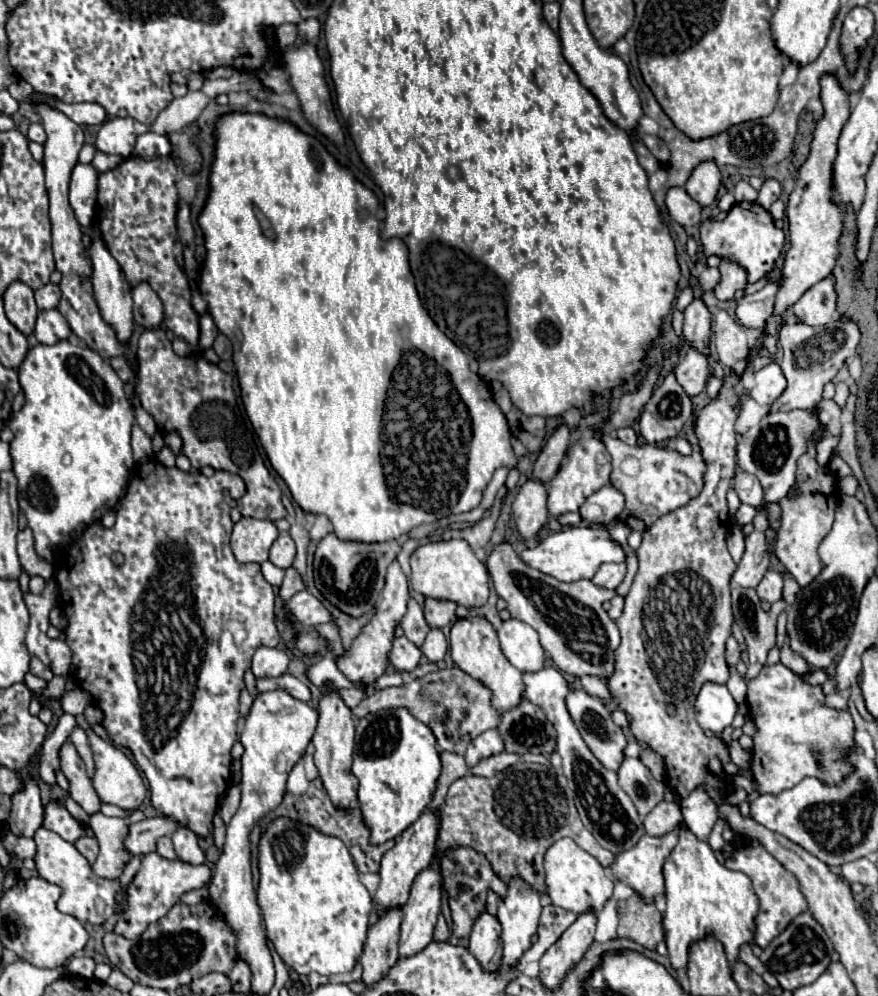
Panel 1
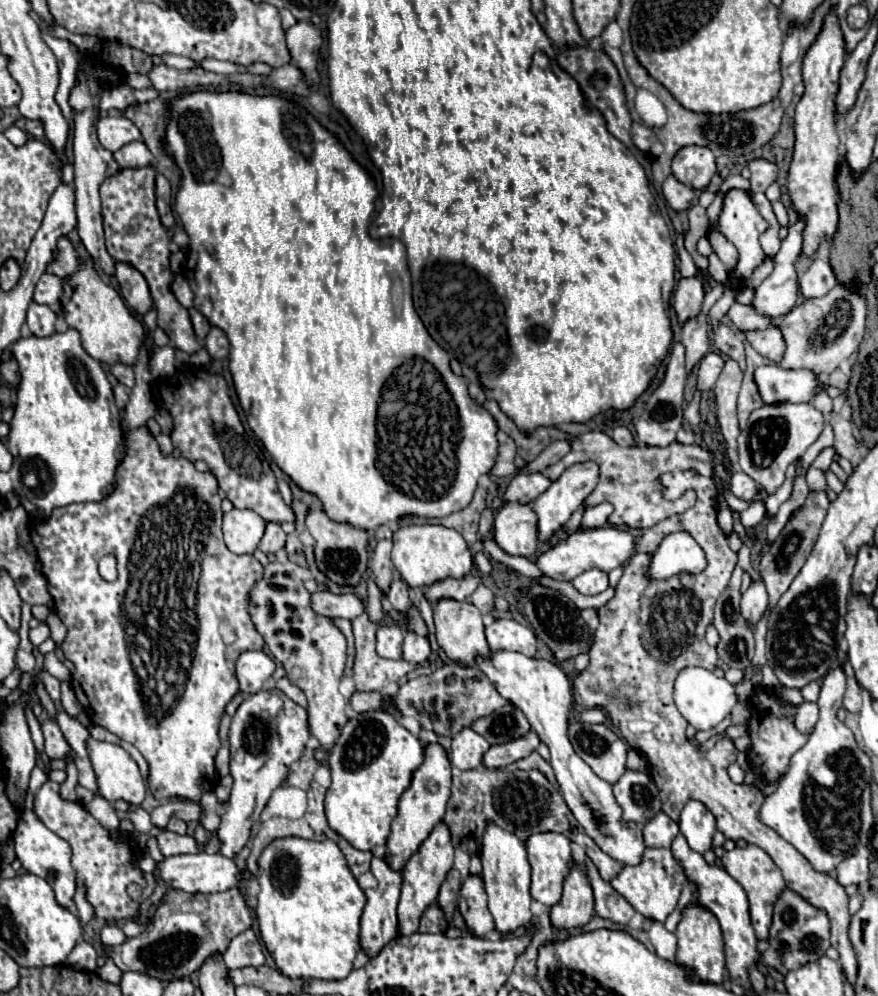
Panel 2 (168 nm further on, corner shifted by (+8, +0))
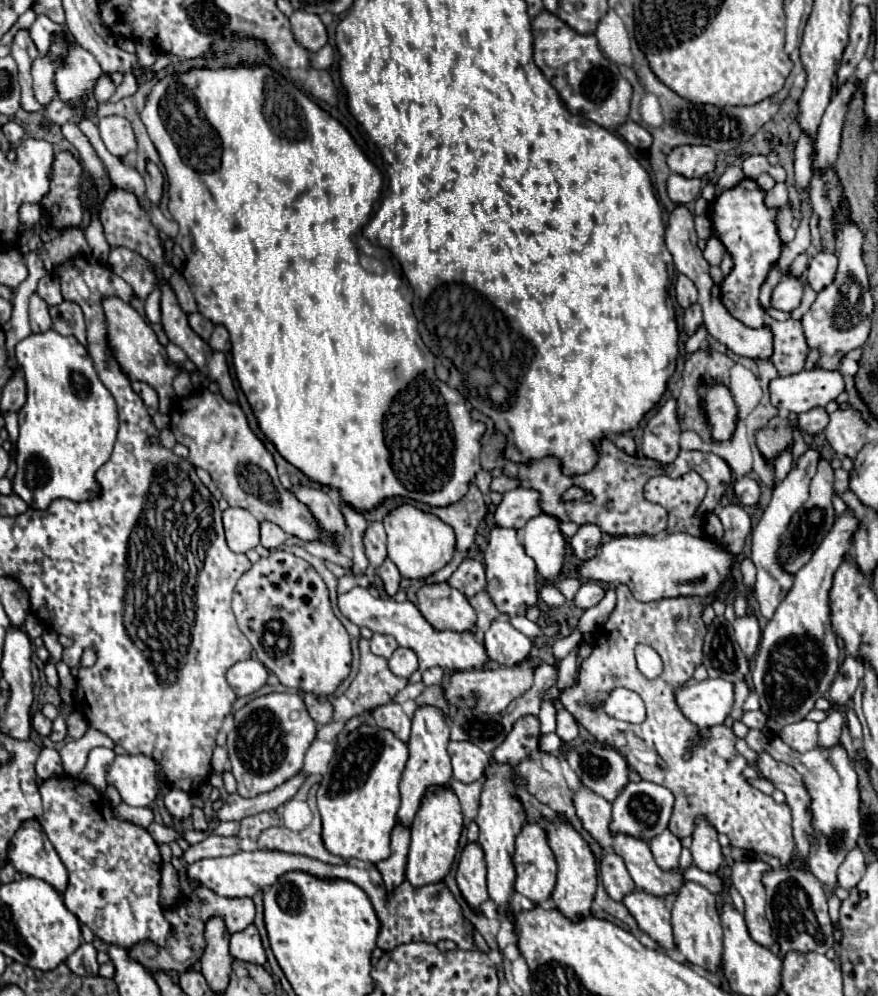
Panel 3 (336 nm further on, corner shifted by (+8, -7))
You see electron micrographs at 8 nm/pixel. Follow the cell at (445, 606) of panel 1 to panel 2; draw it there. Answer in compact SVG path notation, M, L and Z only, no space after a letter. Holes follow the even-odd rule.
M465 576L463 580L453 580L453 578L447 578L443 582L435 582L433 586L425 588L423 594L425 598L429 600L429 604L437 604L439 600L443 598L451 598L451 600L459 600L459 602L465 602L473 592L475 588L481 584L481 580L477 576Z

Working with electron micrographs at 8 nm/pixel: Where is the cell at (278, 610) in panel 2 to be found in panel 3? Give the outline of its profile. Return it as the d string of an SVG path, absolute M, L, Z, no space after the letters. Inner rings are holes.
M275 549L269 557L261 557L249 571L245 571L233 591L233 613L239 629L253 645L257 659L277 675L289 689L303 689L321 699L329 699L339 683L349 675L351 647L349 633L333 613L329 591L319 573L301 557L289 551ZM281 619L289 631L291 647L279 657L271 657L263 649L265 623Z

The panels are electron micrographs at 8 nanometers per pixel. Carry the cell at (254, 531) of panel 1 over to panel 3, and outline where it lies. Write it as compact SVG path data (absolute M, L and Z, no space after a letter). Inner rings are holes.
M227 507L223 511L223 527L233 551L245 553L259 545L259 521L247 509Z

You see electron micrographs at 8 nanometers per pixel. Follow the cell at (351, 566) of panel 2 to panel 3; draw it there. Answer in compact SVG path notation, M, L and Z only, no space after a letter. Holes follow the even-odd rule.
M297 485L295 495L299 501L303 501L311 509L311 513L315 515L323 531L329 531L337 539L341 539L341 533L345 531L345 519L331 495L327 495L323 489L305 487L305 485Z

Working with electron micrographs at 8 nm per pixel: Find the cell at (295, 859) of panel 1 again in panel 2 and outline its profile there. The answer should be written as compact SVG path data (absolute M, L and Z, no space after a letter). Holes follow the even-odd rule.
M279 838L263 850L259 858L259 870L259 896L255 912L259 920L261 940L273 956L277 968L289 978L347 978L353 970L353 960L359 950L359 920L367 898L351 876L351 870L347 868L347 860L343 860L343 852L339 850L339 846L333 840L307 842L303 838Z

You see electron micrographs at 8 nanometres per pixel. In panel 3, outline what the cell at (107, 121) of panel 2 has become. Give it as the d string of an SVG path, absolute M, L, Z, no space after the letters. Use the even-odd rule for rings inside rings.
M103 117L99 121L99 131L101 131L101 139L107 147L109 153L123 157L129 151L137 149L137 141L131 129L131 123L125 117Z

